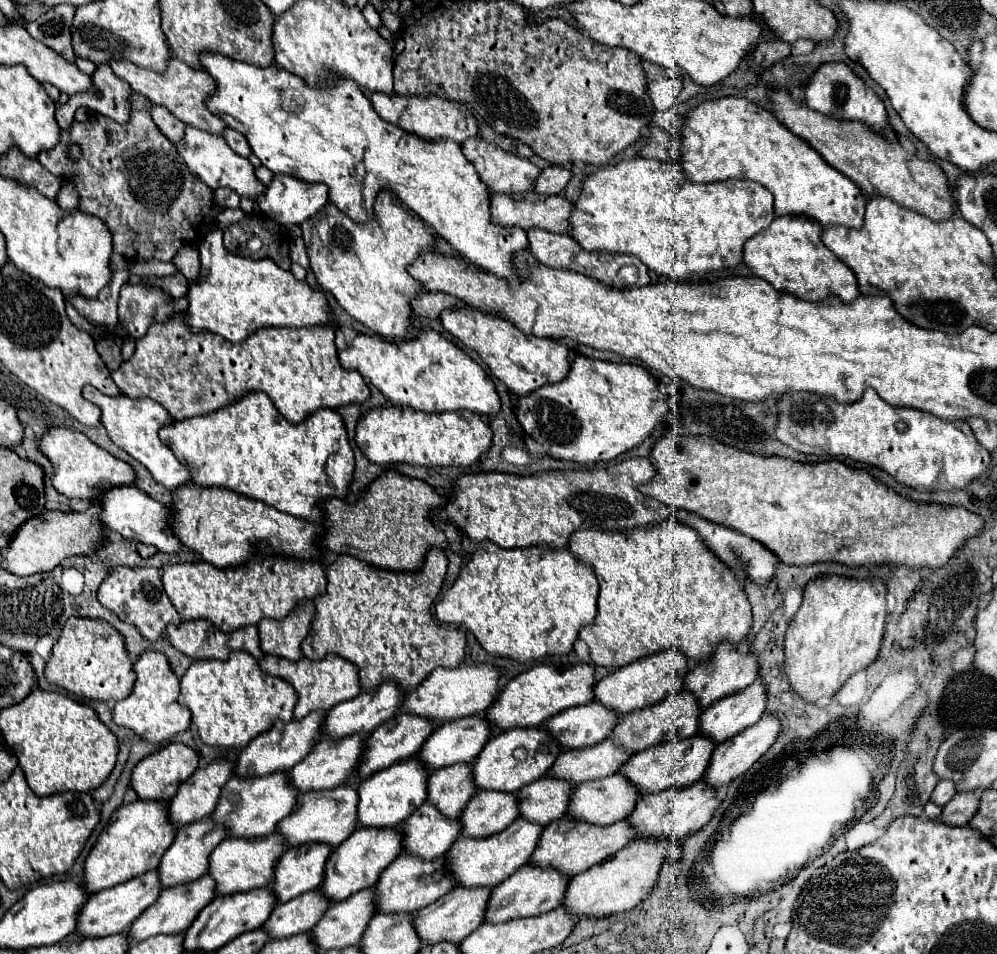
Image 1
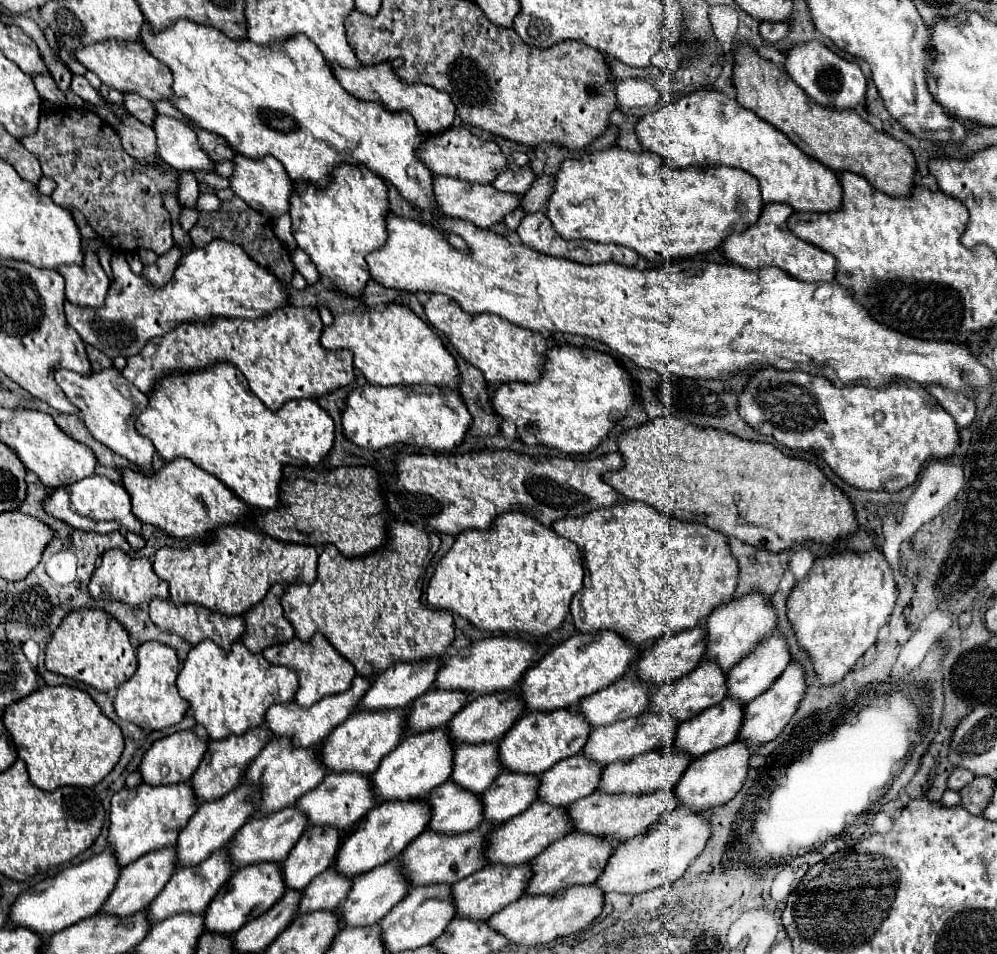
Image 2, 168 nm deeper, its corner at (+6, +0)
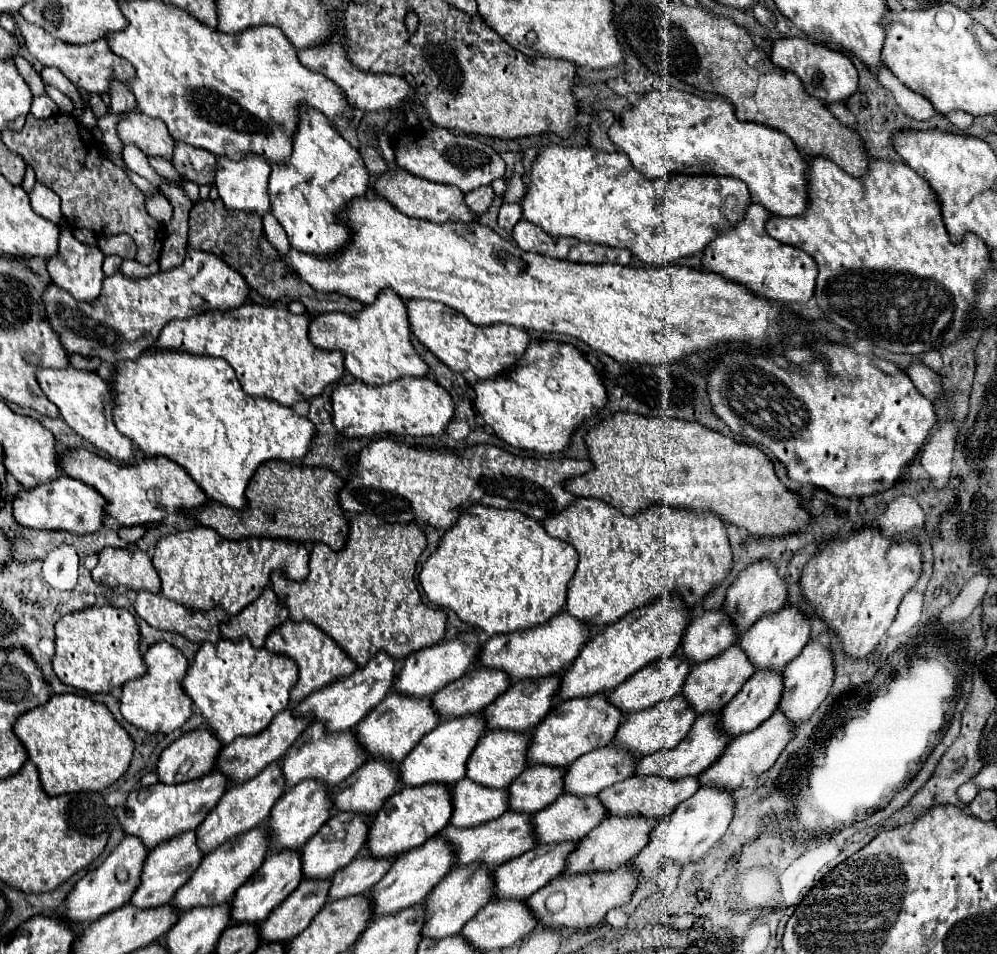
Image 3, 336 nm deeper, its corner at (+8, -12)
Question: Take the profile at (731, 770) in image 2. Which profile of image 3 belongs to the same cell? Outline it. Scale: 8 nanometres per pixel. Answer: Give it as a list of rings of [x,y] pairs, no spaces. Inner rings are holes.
[[[777,708],[761,726],[757,726],[757,730],[751,730],[749,734],[741,734],[741,736],[733,738],[729,742],[729,746],[725,748],[723,756],[711,768],[707,768],[699,776],[699,780],[701,780],[701,784],[717,784],[717,786],[723,786],[723,788],[735,792],[735,790],[739,790],[743,776],[761,774],[761,772],[769,770],[777,762],[777,758],[785,750],[785,746],[793,740],[793,736],[795,736],[795,724],[791,724],[785,718],[783,710]]]

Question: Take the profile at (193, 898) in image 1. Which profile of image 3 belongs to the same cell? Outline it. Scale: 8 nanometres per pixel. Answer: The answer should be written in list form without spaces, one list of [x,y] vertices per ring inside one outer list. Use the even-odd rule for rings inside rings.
[[[265,824],[237,834],[235,838],[229,838],[219,848],[203,856],[203,862],[191,876],[191,880],[177,890],[173,906],[177,906],[179,910],[189,910],[195,906],[217,906],[229,902],[237,888],[243,886],[257,872],[257,868],[261,868],[267,852],[269,850],[265,850]]]

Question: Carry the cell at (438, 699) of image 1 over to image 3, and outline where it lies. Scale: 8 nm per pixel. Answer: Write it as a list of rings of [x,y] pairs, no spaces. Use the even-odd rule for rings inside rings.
[[[563,608],[559,614],[555,614],[549,622],[541,626],[489,638],[479,652],[479,666],[503,670],[511,676],[513,682],[523,678],[551,676],[561,672],[563,668],[569,668],[577,654],[583,650],[583,646],[589,642],[589,638],[591,638],[589,626],[585,626],[585,622],[577,622],[577,618],[569,616],[567,610]]]

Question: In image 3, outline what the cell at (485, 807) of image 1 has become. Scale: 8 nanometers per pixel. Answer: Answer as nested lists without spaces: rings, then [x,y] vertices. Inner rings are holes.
[[[527,766],[509,786],[509,808],[515,812],[543,810],[563,794],[565,770],[549,770],[549,766]]]

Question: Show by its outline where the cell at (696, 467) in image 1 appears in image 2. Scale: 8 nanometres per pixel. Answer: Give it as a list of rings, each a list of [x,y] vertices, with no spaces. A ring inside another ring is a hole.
[[[665,416],[621,434],[619,452],[625,458],[625,468],[605,474],[605,480],[621,496],[645,502],[679,520],[697,520],[711,530],[717,530],[729,538],[739,538],[755,548],[783,552],[809,542],[829,546],[855,534],[857,514],[851,498],[839,490],[813,462],[787,456],[773,444],[749,442],[723,430],[699,428],[679,418]]]

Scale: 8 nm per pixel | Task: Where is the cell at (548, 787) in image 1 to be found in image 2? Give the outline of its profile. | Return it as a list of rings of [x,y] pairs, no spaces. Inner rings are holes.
[[[581,754],[561,760],[557,766],[539,776],[537,798],[555,808],[569,808],[579,798],[587,798],[597,784],[603,768],[581,758]]]

